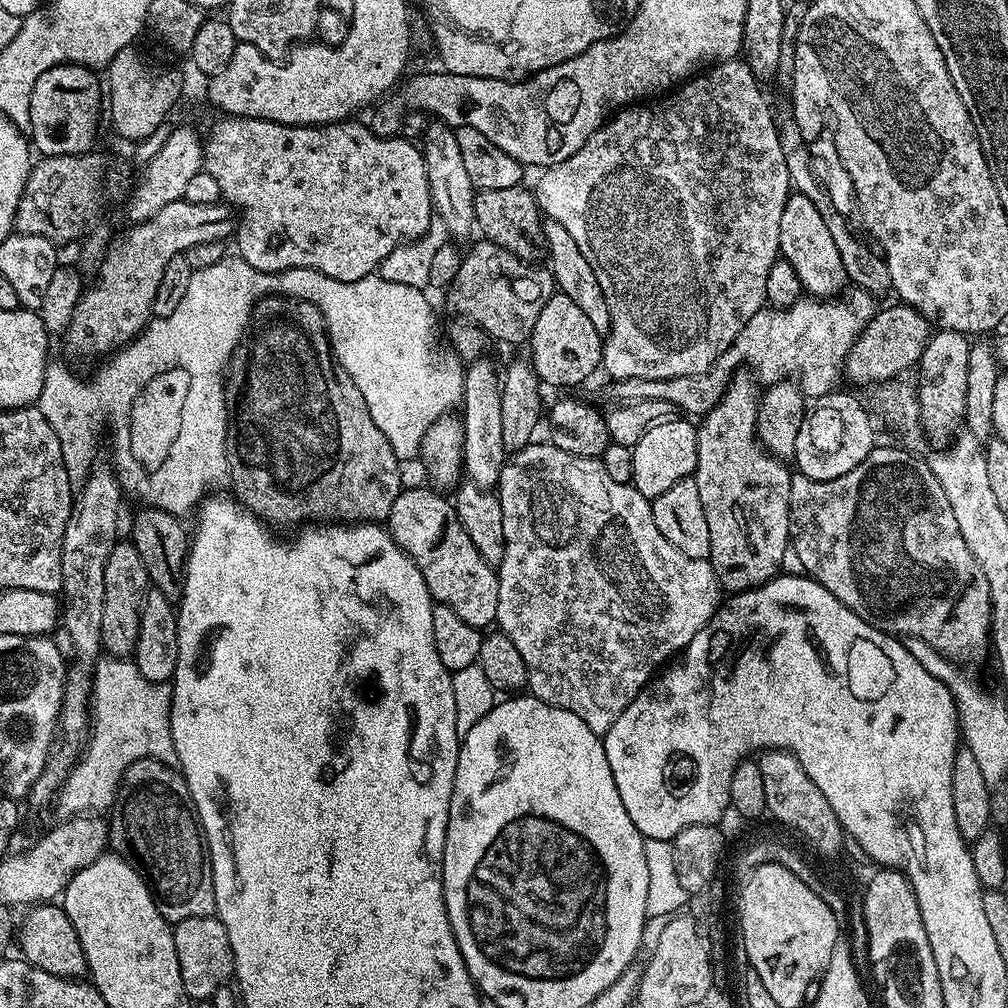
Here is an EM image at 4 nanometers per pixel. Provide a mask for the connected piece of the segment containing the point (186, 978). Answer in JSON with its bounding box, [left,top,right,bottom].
[172,914,234,1000]

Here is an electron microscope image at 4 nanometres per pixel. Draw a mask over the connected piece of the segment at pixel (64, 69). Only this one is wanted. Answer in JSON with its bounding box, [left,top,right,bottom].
[28,63,102,156]

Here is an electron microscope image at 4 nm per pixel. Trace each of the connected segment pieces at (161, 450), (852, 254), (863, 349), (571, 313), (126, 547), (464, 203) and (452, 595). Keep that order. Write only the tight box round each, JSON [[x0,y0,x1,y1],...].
[[38,258,465,518],[778,118,890,294],[843,302,930,386],[530,290,604,390],[102,542,150,658],[420,120,476,241],[386,487,498,629]]

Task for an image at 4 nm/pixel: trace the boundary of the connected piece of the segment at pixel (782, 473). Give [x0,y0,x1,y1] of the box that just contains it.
[694,374,793,593]

